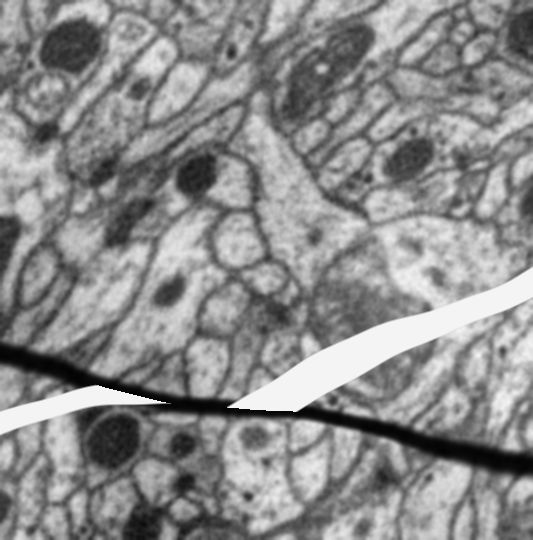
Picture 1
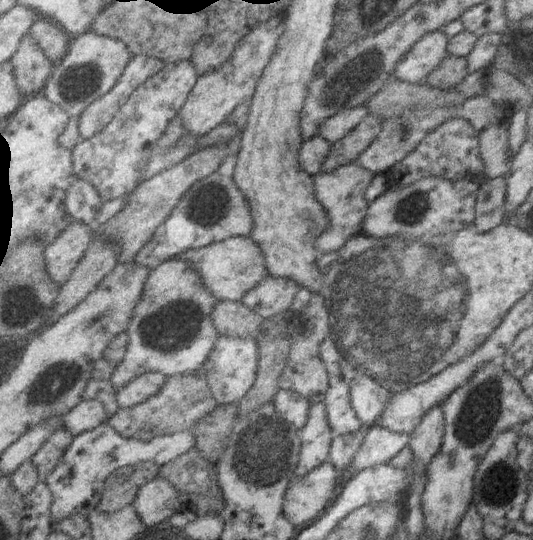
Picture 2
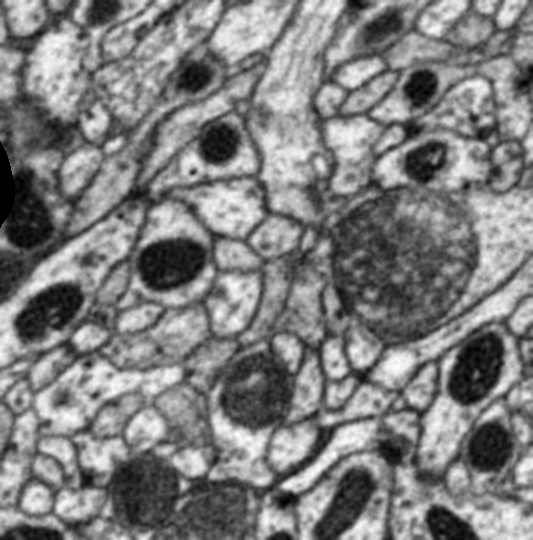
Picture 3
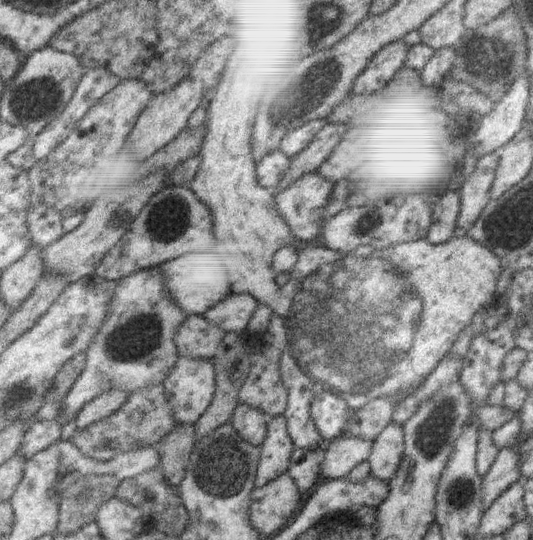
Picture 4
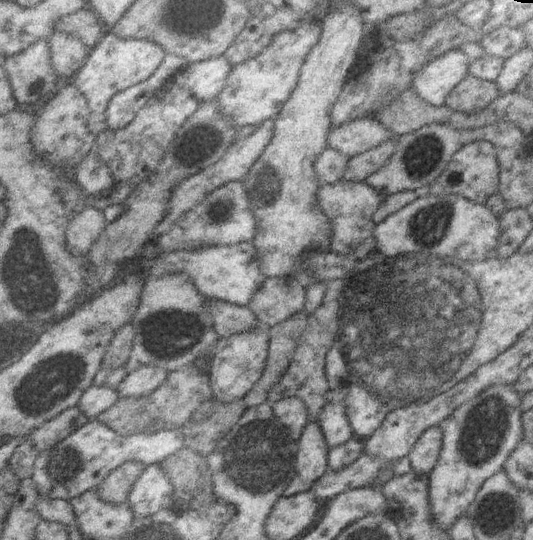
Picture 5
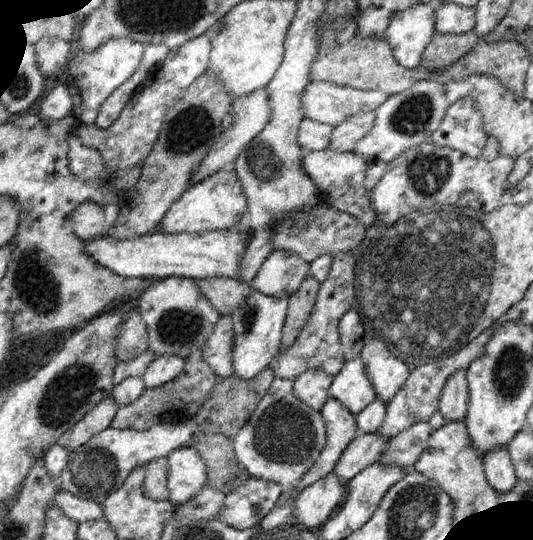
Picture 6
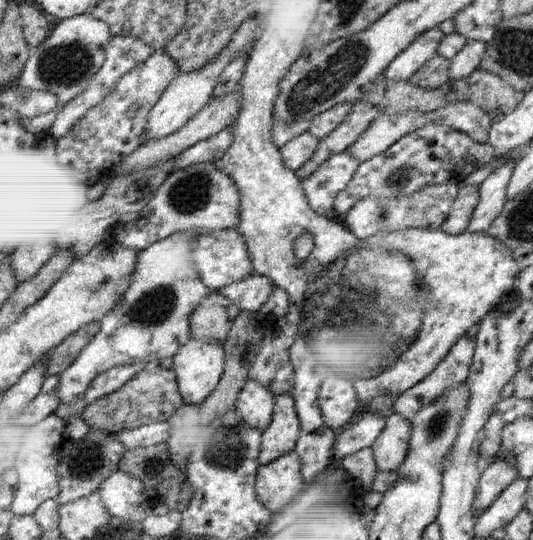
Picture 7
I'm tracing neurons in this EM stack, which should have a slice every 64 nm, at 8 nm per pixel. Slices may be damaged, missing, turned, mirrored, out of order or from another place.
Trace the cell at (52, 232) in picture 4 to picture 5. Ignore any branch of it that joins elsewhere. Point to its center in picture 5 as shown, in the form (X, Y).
(92, 177)

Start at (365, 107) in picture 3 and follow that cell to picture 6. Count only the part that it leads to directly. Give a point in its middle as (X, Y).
(344, 137)

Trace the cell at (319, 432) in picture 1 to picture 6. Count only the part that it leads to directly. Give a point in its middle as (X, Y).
(340, 426)

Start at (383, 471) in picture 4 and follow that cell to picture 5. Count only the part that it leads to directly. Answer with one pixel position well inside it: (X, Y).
(423, 456)

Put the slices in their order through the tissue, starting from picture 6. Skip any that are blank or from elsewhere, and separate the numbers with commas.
6, 5, 3, 2, 4, 7, 1

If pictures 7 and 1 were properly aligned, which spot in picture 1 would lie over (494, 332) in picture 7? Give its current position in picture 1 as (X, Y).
(509, 340)

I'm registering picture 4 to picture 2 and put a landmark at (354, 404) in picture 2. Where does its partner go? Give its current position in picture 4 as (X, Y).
(312, 416)

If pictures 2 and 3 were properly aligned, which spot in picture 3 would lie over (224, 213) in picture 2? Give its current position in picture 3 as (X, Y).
(239, 152)

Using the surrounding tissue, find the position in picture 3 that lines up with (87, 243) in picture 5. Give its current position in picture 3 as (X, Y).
(82, 176)

